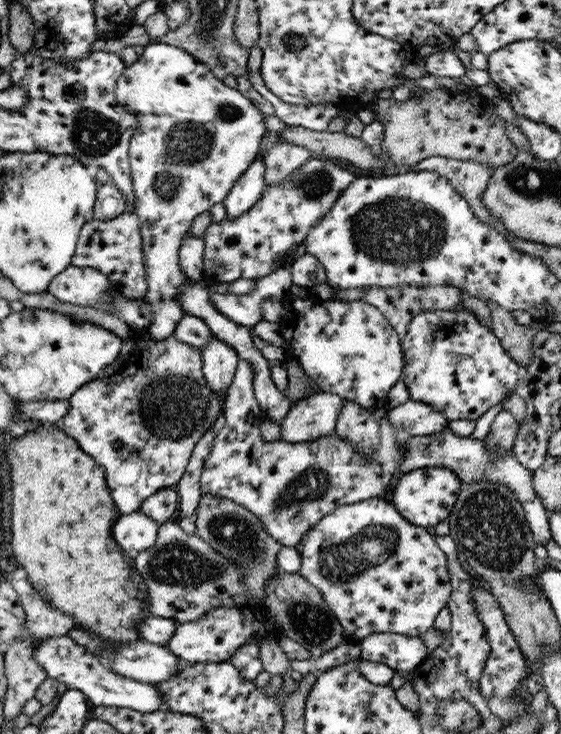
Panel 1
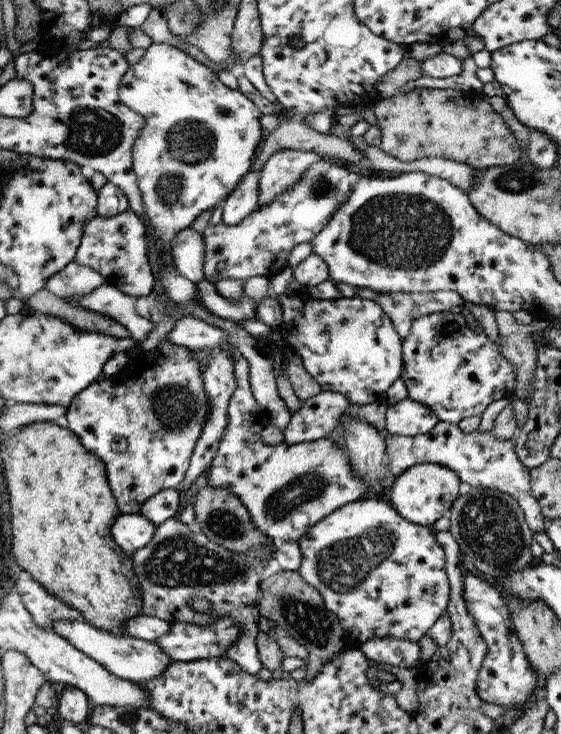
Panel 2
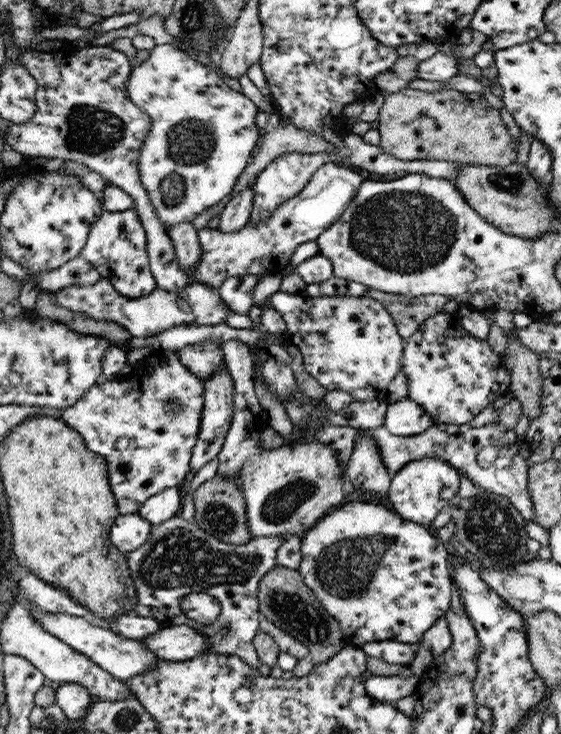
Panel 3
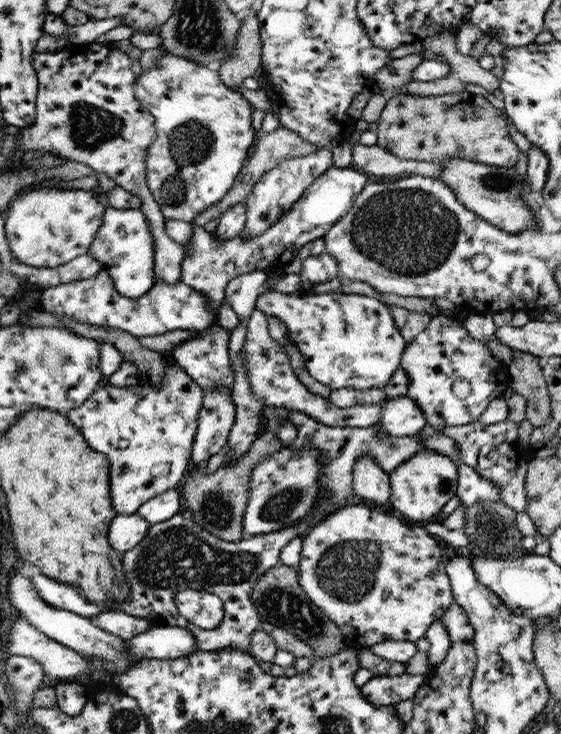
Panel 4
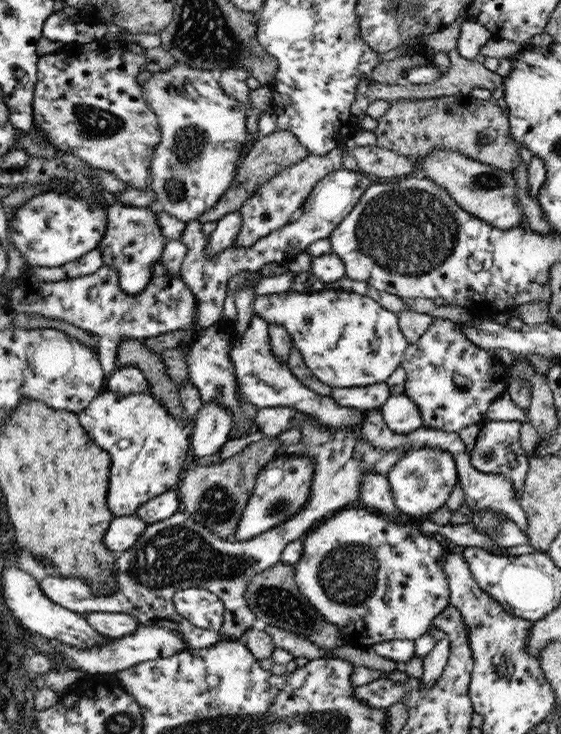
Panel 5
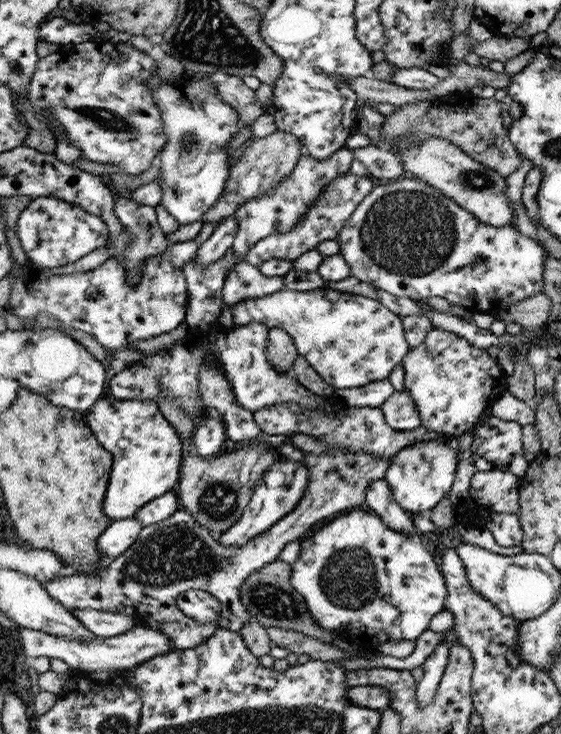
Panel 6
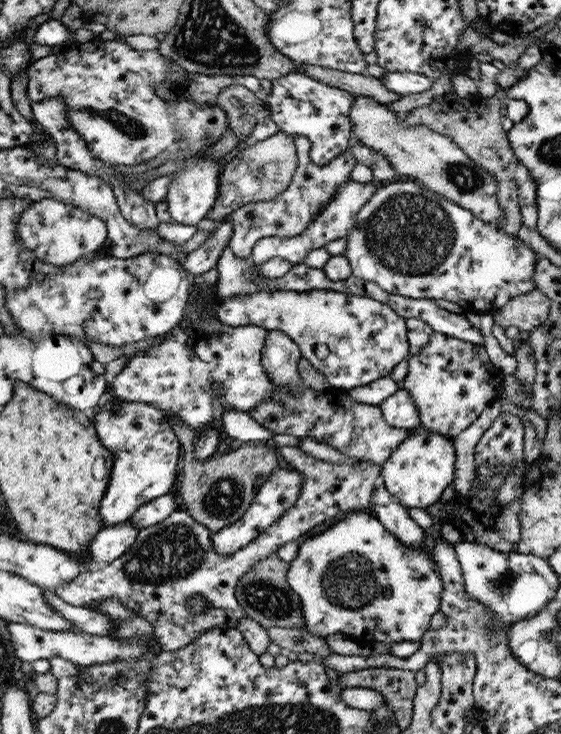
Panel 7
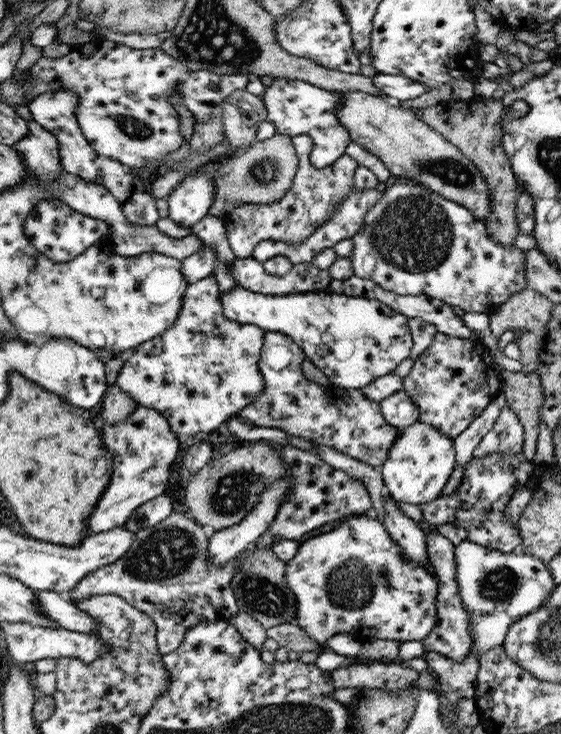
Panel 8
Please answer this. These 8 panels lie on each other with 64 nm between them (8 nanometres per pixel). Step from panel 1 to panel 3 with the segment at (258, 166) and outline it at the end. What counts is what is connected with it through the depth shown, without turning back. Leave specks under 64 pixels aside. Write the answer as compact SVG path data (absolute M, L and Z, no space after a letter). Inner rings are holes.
M253 186L231 196L230 202L227 202L219 214L220 222L217 228L222 232L233 232L246 226L250 220L252 199Z

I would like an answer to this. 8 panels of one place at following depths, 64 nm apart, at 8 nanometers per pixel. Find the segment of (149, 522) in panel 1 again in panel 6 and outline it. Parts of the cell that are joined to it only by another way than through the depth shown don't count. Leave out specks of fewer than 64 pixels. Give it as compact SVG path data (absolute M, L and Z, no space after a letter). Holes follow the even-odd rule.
M135 517L111 521L98 538L100 555L120 557L135 545L143 528Z

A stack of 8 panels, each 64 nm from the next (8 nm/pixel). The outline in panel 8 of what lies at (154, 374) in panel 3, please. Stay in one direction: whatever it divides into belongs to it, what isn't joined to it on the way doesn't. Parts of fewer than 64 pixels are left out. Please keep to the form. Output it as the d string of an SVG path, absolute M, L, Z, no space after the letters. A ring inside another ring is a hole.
M136 404L136 411L124 422L108 424L102 419L102 429L104 442L107 442L108 450L115 455L115 472L112 473L111 484L100 497L95 512L88 521L92 535L125 526L140 505L164 494L172 464L178 458L181 445L167 419L160 412L140 404Z

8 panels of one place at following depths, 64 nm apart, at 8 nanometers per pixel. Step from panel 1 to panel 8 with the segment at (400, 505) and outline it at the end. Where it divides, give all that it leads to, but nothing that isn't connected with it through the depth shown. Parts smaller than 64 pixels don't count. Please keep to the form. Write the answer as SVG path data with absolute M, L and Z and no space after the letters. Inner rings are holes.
M418 421L399 429L388 456L380 466L383 483L396 501L422 504L441 495L455 466L453 439L442 434L435 426Z

